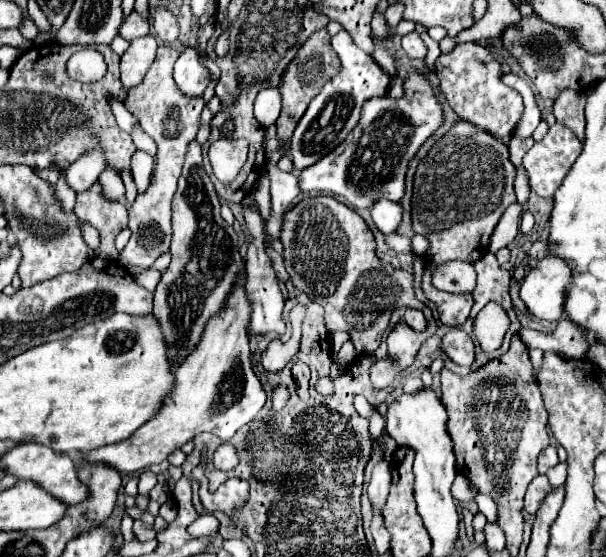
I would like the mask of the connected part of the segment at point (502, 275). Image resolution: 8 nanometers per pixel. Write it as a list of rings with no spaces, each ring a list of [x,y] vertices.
[[[488,251],[484,257],[480,257],[476,263],[474,263],[474,269],[476,269],[477,280],[476,287],[472,292],[474,299],[474,307],[472,307],[472,313],[470,313],[470,319],[472,315],[476,315],[488,301],[496,301],[500,303],[508,315],[512,317],[512,331],[518,331],[520,329],[520,323],[512,311],[512,303],[510,303],[510,295],[508,295],[508,285],[510,285],[510,273],[506,269],[502,269],[496,261],[496,257]]]

